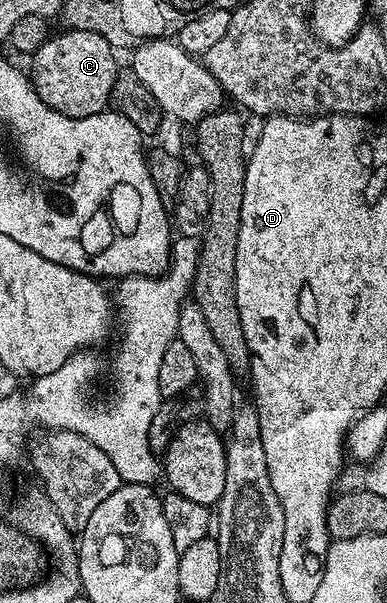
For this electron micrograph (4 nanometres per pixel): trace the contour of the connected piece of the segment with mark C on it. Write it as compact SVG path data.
M70 29L60 32L60 35L52 34L30 56L29 78L35 92L49 109L57 109L65 117L80 119L108 110L113 85L121 74L121 68L115 64L116 48L101 33Z

